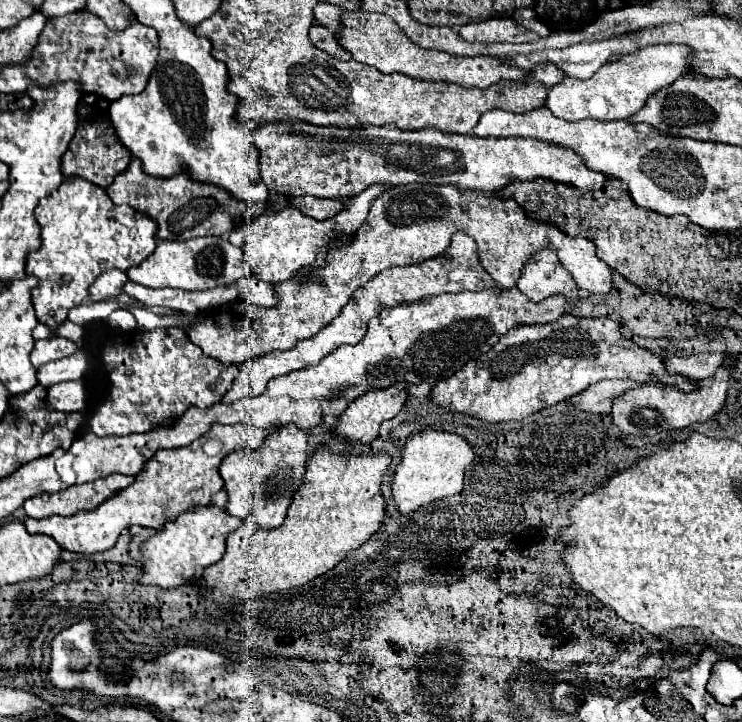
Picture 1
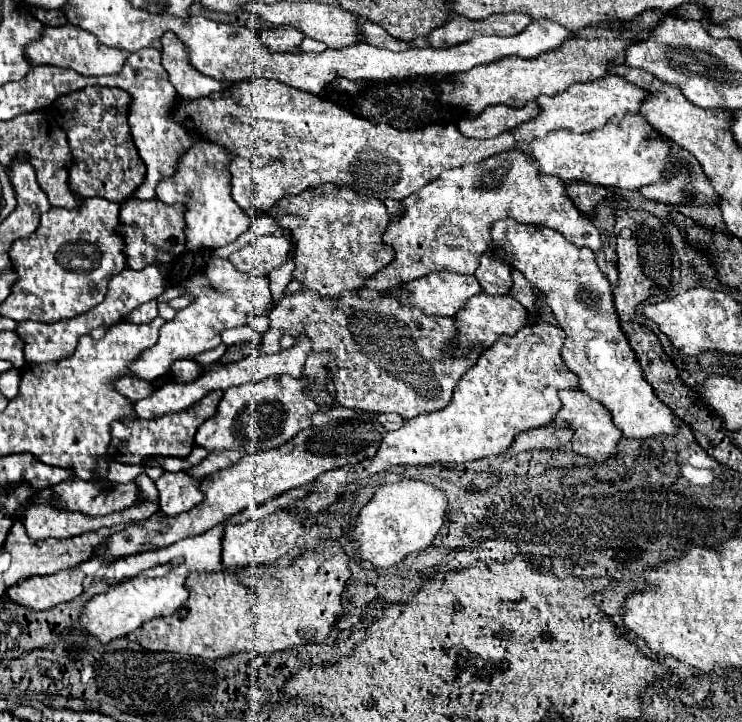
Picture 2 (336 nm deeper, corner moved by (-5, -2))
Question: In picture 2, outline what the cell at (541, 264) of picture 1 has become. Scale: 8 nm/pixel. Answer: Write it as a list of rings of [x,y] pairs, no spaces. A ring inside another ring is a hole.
[[[515,220],[495,222],[491,248],[497,250],[503,262],[517,268],[533,289],[538,288],[543,294],[567,334],[561,348],[567,368],[579,376],[581,390],[609,410],[611,420],[625,438],[675,434],[679,426],[685,424],[657,400],[653,388],[643,378],[635,352],[619,326],[611,284],[599,270],[591,250],[571,246],[557,230],[519,224]]]

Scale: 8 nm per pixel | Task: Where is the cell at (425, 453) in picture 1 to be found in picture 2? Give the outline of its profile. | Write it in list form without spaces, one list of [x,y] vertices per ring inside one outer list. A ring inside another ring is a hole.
[[[403,478],[399,484],[379,486],[371,502],[359,512],[355,528],[363,560],[371,562],[375,568],[389,568],[407,554],[427,548],[443,526],[447,506],[449,502],[443,490],[417,478]]]

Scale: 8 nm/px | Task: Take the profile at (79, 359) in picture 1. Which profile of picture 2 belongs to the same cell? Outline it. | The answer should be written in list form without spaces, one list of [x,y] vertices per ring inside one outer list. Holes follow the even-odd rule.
[[[211,258],[203,272],[193,274],[187,280],[173,280],[169,264],[155,262],[155,266],[161,270],[161,274],[169,280],[171,286],[181,288],[183,292],[191,294],[193,302],[179,310],[177,316],[171,322],[165,322],[161,326],[161,334],[155,346],[143,350],[135,360],[129,364],[129,372],[141,380],[155,380],[169,372],[169,366],[179,358],[193,358],[197,354],[203,354],[207,350],[213,350],[221,344],[219,332],[233,326],[245,326],[247,316],[251,314],[263,314],[271,302],[269,292],[269,280],[267,276],[253,276],[237,270],[231,260],[227,258]]]

